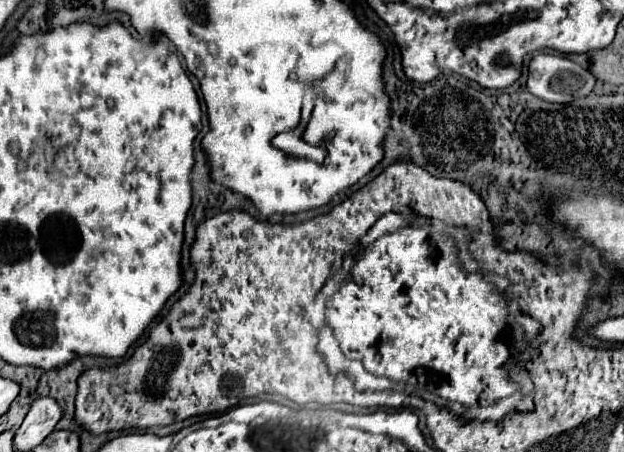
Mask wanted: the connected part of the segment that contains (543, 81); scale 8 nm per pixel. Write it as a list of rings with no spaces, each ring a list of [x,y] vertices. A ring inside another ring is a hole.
[[[538,54],[528,64],[526,88],[546,102],[562,104],[588,96],[594,82],[596,78],[588,70],[562,56]]]

